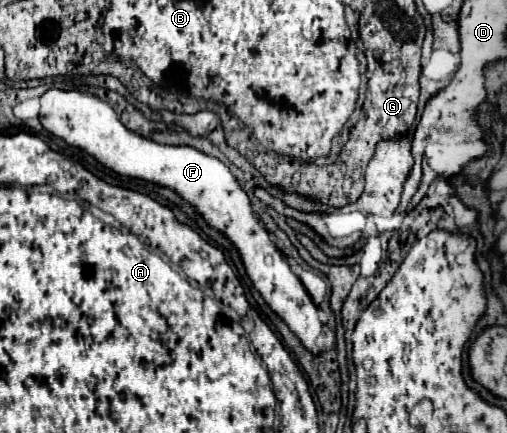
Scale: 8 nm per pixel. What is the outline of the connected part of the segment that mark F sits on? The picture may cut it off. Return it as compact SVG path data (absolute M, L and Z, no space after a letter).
M50 88L40 96L40 104L42 126L54 136L62 138L66 144L88 152L100 164L122 176L132 174L132 178L172 188L184 200L194 204L212 228L224 232L234 242L254 288L262 294L268 306L290 326L290 330L300 338L300 342L310 354L322 354L320 344L316 344L316 340L322 334L322 322L318 318L316 304L308 296L300 278L290 270L280 248L272 242L260 216L252 210L248 194L242 190L238 180L220 160L192 146L158 144L152 138L136 134L134 130L122 124L122 120L108 102L88 92Z

